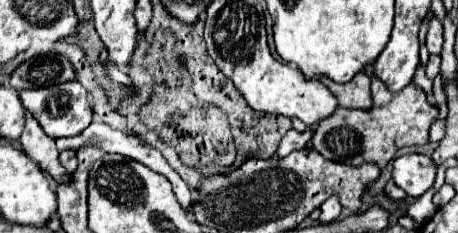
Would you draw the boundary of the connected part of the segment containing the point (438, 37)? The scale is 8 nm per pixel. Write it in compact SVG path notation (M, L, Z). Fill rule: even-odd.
M430 19L430 27L428 27L428 33L426 33L426 47L430 53L440 53L442 49L442 23L440 19Z

